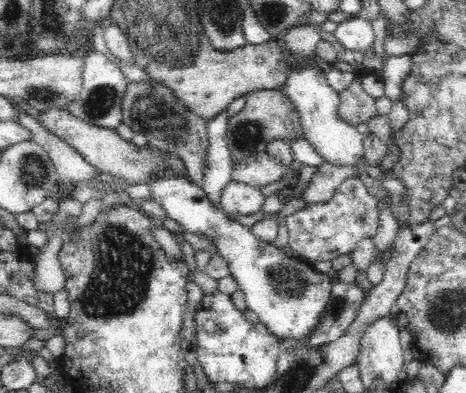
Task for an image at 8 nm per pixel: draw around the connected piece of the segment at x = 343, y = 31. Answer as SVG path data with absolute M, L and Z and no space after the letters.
M356 16L339 23L333 34L336 36L335 43L342 44L346 49L358 50L362 53L372 48L374 43L372 22Z

